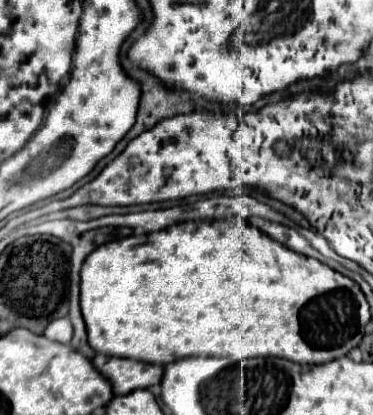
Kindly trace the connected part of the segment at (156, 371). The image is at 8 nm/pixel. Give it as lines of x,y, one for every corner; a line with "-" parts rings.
97,354
93,366
111,382
113,394
129,394
137,388
149,388
161,382
163,366
139,362
131,358
115,358

